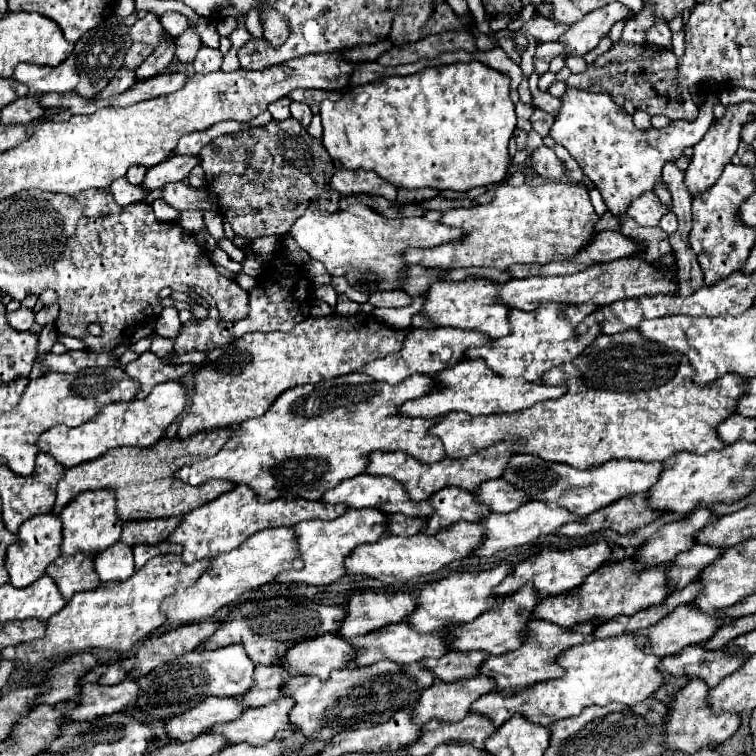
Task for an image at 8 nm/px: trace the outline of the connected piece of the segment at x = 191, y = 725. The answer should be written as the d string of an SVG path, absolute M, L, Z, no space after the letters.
M205 698L199 706L173 716L167 722L167 736L171 740L189 742L197 738L197 734L203 734L211 730L219 722L231 722L235 718L241 718L245 706L237 698Z

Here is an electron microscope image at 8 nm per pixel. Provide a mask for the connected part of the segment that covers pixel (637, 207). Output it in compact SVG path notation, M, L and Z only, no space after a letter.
M645 192L629 204L627 214L641 226L657 226L661 216L665 214L665 206L653 192Z

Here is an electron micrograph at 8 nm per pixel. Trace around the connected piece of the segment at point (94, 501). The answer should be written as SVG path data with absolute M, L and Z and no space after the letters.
M109 490L81 492L77 498L73 498L63 508L59 518L63 522L63 542L61 542L61 554L63 556L73 556L77 552L99 554L99 552L107 550L109 546L117 544L121 538L123 522L115 514L115 496Z

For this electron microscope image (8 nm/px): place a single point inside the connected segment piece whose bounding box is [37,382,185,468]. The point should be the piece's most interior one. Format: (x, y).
(140, 423)

